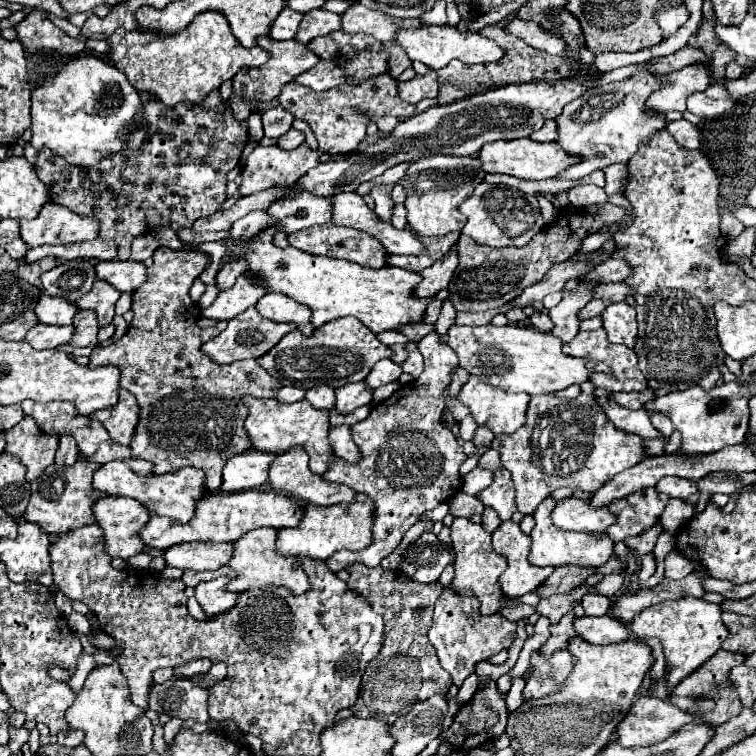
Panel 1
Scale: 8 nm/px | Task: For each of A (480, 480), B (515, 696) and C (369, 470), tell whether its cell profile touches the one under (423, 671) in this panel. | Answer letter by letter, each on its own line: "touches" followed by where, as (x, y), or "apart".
A: apart
B: apart
C: touches (363, 564)

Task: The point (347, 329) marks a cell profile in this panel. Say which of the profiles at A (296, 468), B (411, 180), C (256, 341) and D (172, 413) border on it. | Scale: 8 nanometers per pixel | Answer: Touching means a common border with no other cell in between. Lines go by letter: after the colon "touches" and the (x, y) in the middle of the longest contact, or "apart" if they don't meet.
A: apart
B: apart
C: touches (277, 343)
D: touches (268, 372)

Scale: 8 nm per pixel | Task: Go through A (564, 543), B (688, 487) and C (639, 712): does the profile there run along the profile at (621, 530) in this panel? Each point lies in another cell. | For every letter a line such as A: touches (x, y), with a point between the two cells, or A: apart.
A: touches (610, 538)
B: touches (661, 492)
C: apart

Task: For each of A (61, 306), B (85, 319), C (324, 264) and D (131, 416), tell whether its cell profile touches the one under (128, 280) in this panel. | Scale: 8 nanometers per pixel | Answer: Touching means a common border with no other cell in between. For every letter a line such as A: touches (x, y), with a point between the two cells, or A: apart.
A: apart
B: apart
C: apart
D: apart

